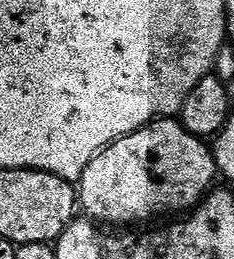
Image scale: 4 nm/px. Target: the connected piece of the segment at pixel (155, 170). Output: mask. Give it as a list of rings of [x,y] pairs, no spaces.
[[[176,118],[155,119],[152,123],[148,123],[146,127],[139,128],[135,133],[124,135],[119,141],[112,143],[110,147],[104,147],[93,158],[91,165],[87,165],[87,169],[81,174],[79,180],[79,207],[90,220],[96,221],[101,225],[106,225],[105,223],[145,223],[148,219],[153,219],[156,215],[163,214],[164,211],[181,211],[180,213],[185,213],[196,207],[209,194],[214,186],[213,178],[216,180],[218,175],[217,162],[213,160],[210,144],[206,140],[187,133],[185,126]]]

